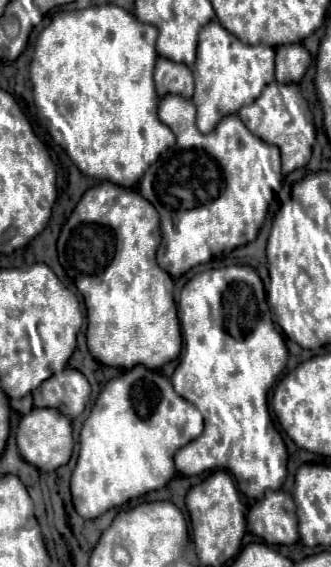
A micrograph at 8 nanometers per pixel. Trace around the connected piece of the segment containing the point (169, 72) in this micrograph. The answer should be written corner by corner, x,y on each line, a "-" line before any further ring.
159,57
155,65
155,87
157,95
181,95
185,99
193,97
193,73
185,63
175,63
171,59

